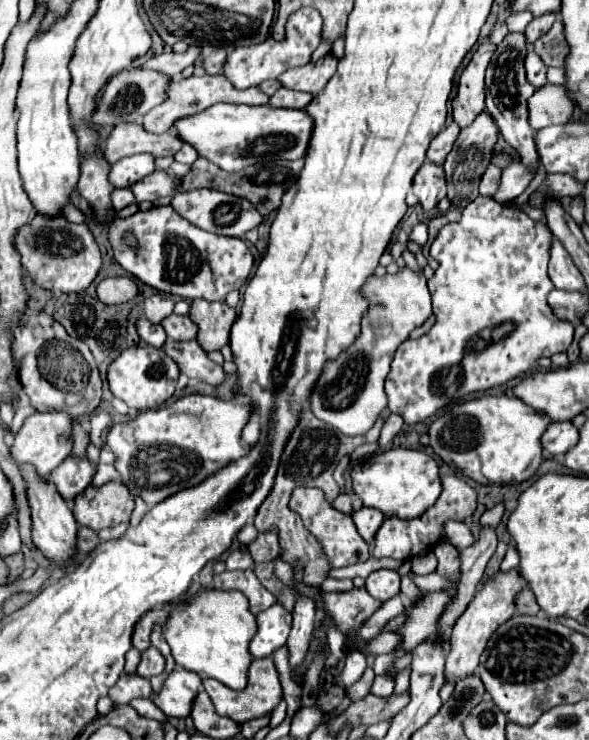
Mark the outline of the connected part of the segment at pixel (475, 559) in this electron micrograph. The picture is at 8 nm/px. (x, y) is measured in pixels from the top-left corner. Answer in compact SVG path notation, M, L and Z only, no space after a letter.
M483 526L479 540L471 548L463 550L463 554L461 554L461 578L459 578L455 602L451 602L451 606L447 606L447 614L443 614L443 622L439 622L441 634L445 630L449 630L453 626L453 622L457 622L457 618L465 612L467 604L475 596L475 586L483 578L483 570L485 570L489 558L493 556L495 548L497 548L495 528Z

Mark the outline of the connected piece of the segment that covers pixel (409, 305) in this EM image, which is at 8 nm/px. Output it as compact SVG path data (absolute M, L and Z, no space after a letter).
M401 268L395 276L371 276L363 294L371 298L371 310L363 316L361 336L335 362L327 364L327 370L323 372L323 378L319 378L309 402L319 420L347 436L365 434L375 424L379 412L387 408L383 384L391 358L397 346L409 338L411 330L421 326L431 316L431 294L423 272Z

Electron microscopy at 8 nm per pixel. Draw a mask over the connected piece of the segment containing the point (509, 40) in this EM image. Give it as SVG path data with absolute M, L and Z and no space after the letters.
M509 34L497 46L497 52L493 54L493 60L485 76L485 94L487 94L485 104L487 104L487 112L499 126L507 144L513 146L521 154L521 162L531 168L537 168L537 150L533 142L535 132L531 130L527 122L527 98L535 92L535 88L525 78L525 68L523 68L525 54L527 54L527 42L523 34Z

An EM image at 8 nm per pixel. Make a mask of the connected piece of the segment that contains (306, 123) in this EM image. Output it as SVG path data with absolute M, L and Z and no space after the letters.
M215 104L193 116L175 120L179 140L191 144L199 158L207 158L225 172L241 172L247 166L265 160L299 160L305 156L313 122L303 110L265 106L235 106Z

